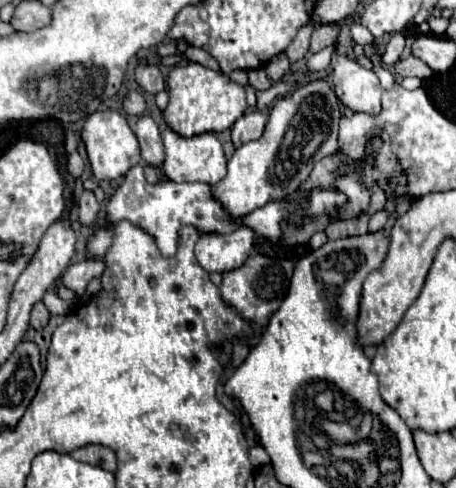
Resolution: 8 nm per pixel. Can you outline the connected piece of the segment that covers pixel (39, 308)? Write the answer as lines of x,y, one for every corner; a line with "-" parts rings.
42,301
38,305
34,305
34,309
30,313
30,325
36,329
42,329
48,323
48,319
50,319
50,313
48,313
46,305

